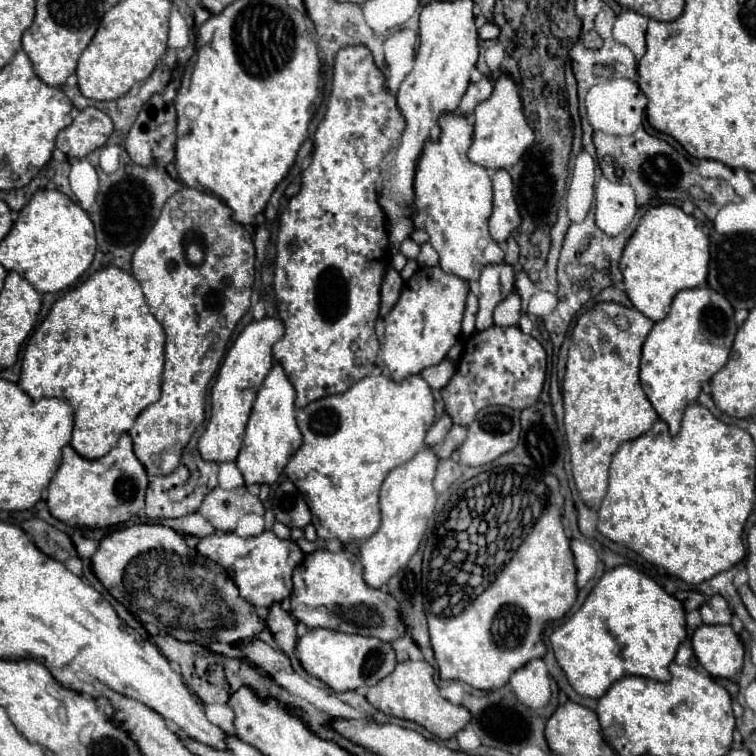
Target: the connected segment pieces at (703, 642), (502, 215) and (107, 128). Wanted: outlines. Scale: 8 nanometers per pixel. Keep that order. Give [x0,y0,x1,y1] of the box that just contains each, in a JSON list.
[[691,624,745,678],[489,170,519,242],[55,108,113,158]]

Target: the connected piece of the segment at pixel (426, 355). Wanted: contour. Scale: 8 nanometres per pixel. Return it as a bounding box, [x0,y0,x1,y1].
[379,266,469,382]

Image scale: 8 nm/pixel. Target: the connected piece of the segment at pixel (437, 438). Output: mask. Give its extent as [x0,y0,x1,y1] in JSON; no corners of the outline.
[425,412,453,446]

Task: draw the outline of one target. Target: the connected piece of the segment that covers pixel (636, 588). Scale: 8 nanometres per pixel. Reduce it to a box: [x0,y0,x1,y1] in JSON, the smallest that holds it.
[551,566,687,698]

